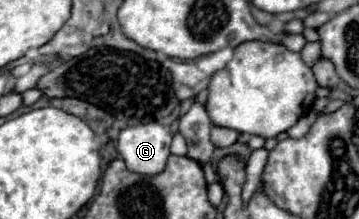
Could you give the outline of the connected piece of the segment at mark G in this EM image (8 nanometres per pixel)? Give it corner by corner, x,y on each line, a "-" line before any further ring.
158,122
128,126
118,136
118,152
128,170
138,174
160,174
170,156
172,134

